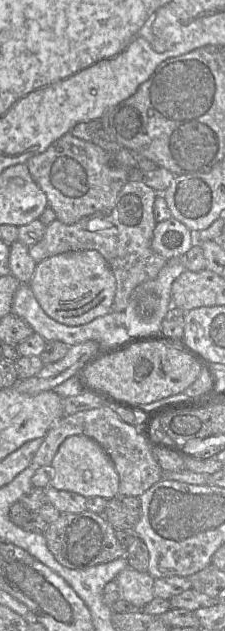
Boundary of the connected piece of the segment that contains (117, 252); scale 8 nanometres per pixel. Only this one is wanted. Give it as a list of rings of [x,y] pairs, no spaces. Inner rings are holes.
[[[127,181],[109,214],[93,213],[71,225],[55,219],[46,227],[43,238],[29,247],[29,254],[38,263],[66,252],[98,251],[110,265],[116,280],[116,292],[111,311],[121,312],[128,305],[130,295],[135,288],[156,278],[167,263],[167,260],[156,254],[151,247],[157,224],[154,217],[154,203],[157,195],[158,193],[143,181]]]

